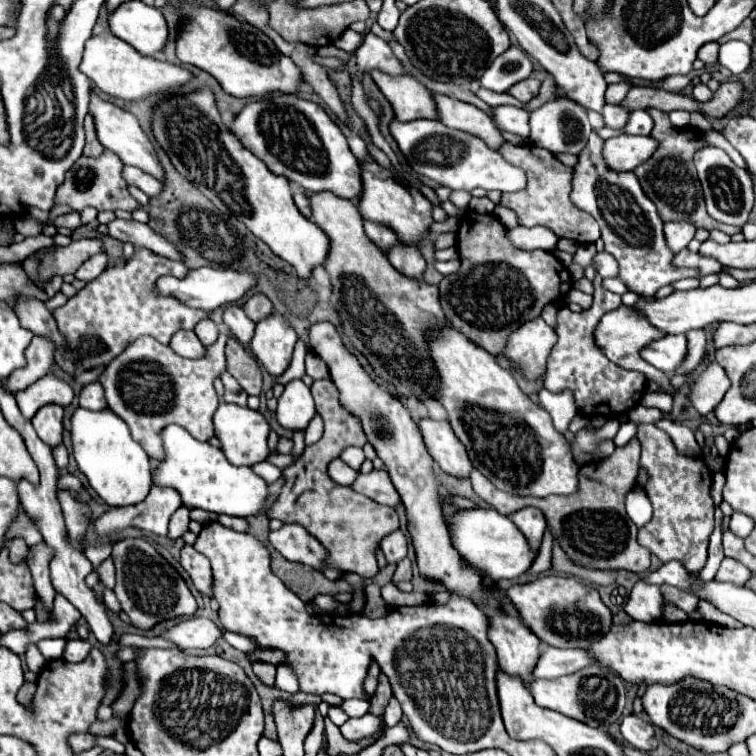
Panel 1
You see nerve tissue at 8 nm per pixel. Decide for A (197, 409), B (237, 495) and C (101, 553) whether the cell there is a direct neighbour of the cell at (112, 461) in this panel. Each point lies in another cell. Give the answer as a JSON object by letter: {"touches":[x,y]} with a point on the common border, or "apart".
{"A":{"touches":[130,433]},"B":{"touches":[151,476]},"C":"apart"}

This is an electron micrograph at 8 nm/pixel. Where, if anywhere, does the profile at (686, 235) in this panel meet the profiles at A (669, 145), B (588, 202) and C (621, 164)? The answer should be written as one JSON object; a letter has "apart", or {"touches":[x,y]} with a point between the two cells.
{"A":{"touches":[683,221]},"B":{"touches":[666,240]},"C":"apart"}

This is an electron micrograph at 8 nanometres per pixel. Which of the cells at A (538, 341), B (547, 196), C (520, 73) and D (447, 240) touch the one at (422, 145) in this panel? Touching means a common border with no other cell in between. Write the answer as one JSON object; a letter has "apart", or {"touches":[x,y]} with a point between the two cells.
{"A":"apart","B":{"touches":[517,166]},"C":"apart","D":"apart"}

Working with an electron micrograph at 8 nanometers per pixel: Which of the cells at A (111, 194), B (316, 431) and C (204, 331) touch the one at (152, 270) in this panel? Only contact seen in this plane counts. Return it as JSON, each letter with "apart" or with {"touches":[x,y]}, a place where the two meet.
{"A":"apart","B":"apart","C":{"touches":[199,321]}}

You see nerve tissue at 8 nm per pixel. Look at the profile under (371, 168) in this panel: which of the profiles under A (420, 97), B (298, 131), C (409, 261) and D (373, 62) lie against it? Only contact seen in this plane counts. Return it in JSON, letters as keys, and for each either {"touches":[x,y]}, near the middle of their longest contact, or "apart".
{"A":"apart","B":{"touches":[360,181]},"C":{"touches":[407,243]},"D":"apart"}

